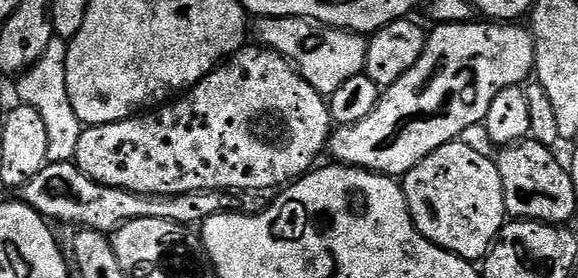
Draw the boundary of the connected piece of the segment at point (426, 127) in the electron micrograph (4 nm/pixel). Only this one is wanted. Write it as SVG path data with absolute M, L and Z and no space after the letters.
M477 24L436 26L428 34L419 63L382 92L375 111L357 125L334 128L328 156L354 169L370 169L401 179L427 155L461 138L466 127L482 124L499 91L524 86L530 80L535 47L533 35L524 24Z

